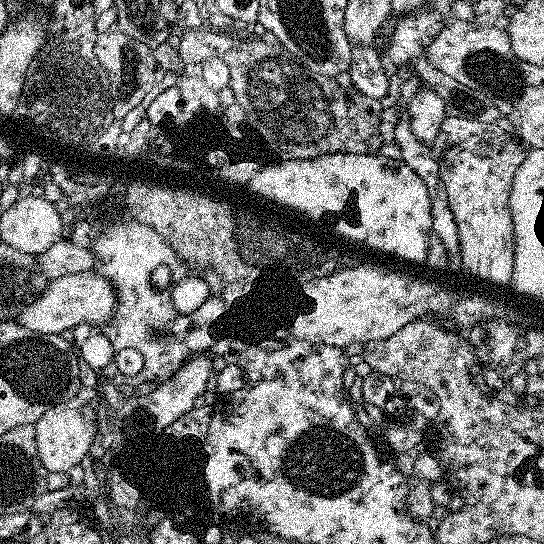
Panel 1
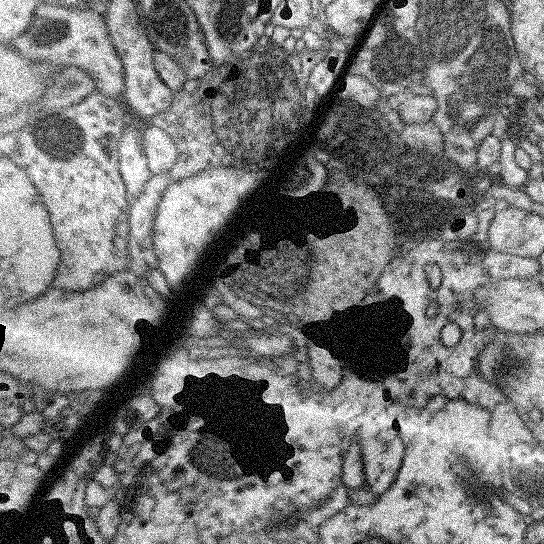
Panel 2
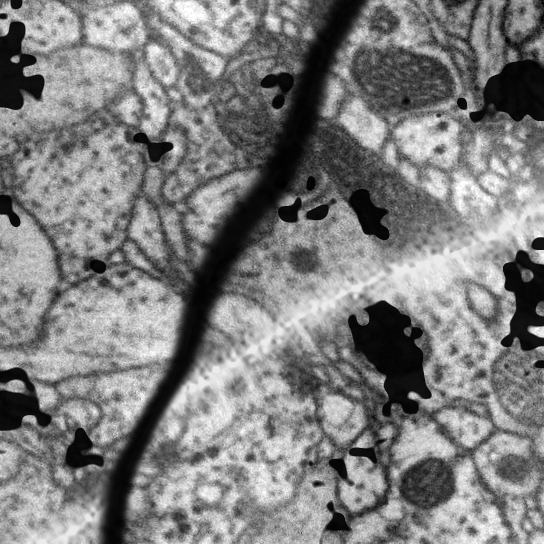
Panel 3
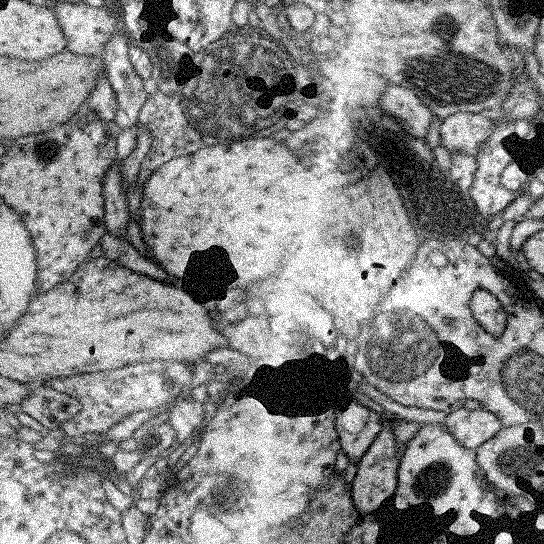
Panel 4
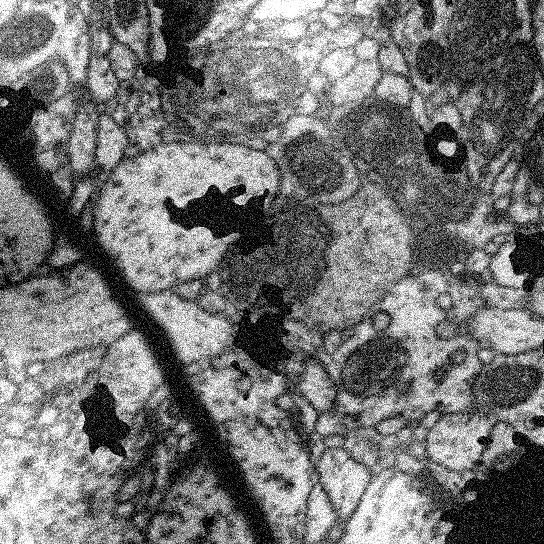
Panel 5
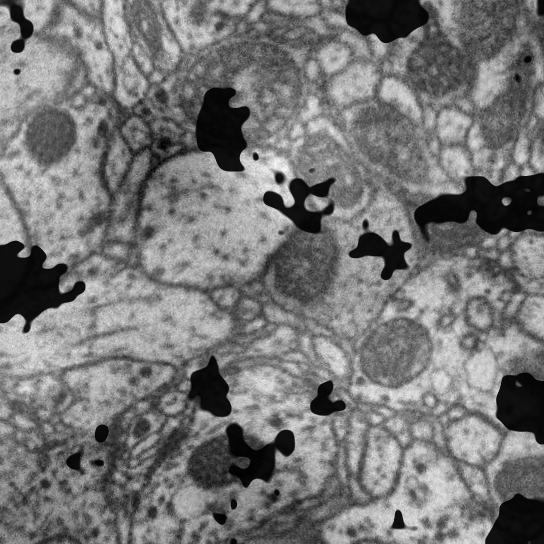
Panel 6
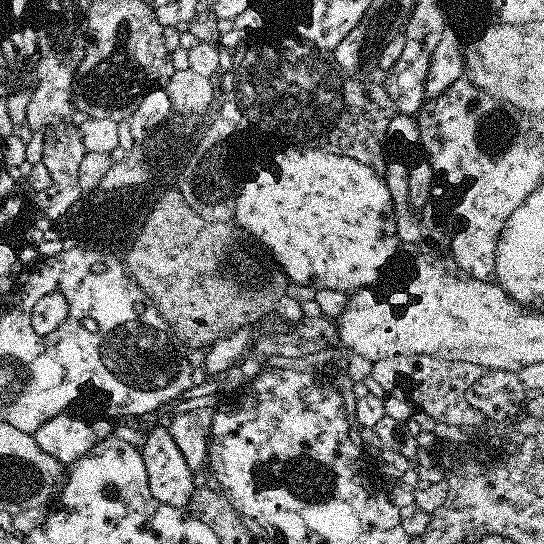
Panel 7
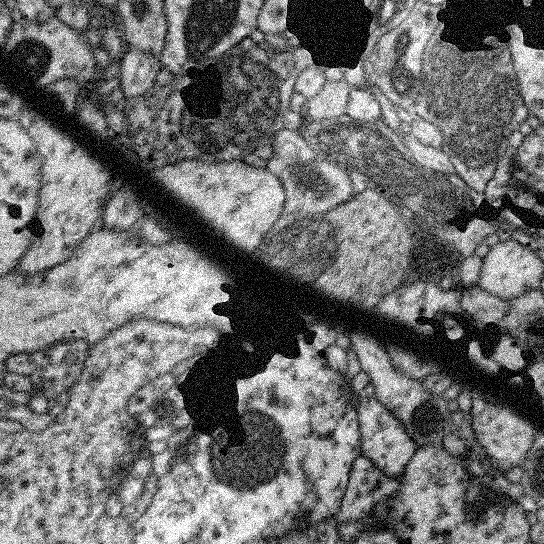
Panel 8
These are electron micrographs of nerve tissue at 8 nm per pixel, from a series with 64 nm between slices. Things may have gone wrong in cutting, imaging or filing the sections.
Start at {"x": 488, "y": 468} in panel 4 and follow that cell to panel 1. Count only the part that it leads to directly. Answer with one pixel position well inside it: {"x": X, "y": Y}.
{"x": 2, "y": 477}

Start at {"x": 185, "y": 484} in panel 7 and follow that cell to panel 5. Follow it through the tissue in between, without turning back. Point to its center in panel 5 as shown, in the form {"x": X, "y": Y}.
{"x": 347, "y": 482}

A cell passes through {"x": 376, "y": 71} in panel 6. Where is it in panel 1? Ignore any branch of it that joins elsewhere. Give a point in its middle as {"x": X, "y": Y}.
{"x": 194, "y": 98}

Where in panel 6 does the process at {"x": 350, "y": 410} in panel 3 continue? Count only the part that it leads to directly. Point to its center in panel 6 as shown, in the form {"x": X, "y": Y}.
{"x": 356, "y": 441}

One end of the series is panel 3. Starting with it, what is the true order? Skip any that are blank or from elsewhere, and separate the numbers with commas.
3, 4, 7, 6, 2, 5, 8, 1

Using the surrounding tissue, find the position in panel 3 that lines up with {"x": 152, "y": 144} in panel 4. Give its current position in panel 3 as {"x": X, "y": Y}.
{"x": 184, "y": 155}

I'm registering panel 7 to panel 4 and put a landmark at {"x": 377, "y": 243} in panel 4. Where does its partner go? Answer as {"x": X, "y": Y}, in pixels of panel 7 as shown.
{"x": 172, "y": 274}

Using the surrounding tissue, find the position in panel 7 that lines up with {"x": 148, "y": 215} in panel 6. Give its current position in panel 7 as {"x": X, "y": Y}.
{"x": 390, "y": 219}

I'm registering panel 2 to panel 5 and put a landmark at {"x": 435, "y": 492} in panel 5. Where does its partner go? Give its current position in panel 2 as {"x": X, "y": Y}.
{"x": 468, "y": 478}

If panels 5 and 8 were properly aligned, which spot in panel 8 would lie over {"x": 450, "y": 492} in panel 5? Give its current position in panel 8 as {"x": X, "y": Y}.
{"x": 493, "y": 479}

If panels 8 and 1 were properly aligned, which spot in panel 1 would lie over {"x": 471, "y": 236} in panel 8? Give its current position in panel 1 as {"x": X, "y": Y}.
{"x": 69, "y": 193}

